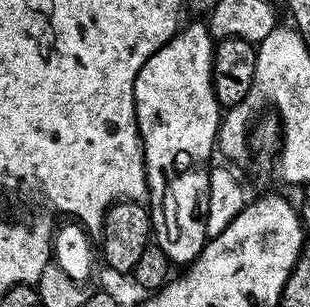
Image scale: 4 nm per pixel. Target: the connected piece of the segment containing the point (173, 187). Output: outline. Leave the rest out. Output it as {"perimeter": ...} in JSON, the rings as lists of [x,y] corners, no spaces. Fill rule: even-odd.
{"perimeter":[[[204,22],[189,23],[180,31],[181,28],[170,35],[169,40],[139,69],[133,82],[133,108],[137,114],[137,132],[141,135],[141,150],[145,152],[145,180],[149,186],[147,210],[152,238],[156,246],[163,249],[170,264],[188,265],[197,258],[207,242],[205,208],[211,167],[205,162],[212,157],[213,151],[215,155],[223,111],[211,81],[215,40],[209,34],[208,26]]]}

